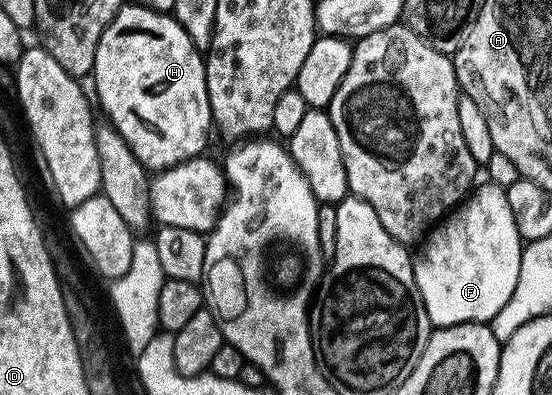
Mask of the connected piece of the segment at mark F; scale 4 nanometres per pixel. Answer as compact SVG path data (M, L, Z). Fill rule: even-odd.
M489 181L483 185L477 185L461 205L437 222L423 239L419 247L421 250L415 251L412 264L414 280L433 327L457 326L463 322L491 323L502 304L510 300L514 284L518 284L522 239L514 224L514 212L510 212L510 204L506 200L506 189Z

